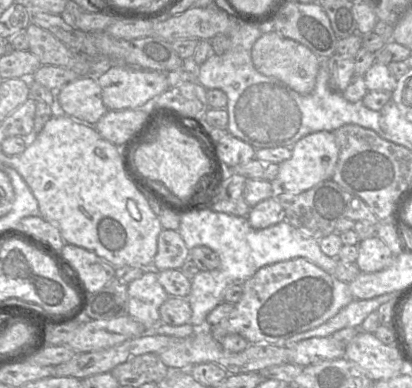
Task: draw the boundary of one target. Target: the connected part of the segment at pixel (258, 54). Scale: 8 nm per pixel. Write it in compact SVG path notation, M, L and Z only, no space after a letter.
M263 30L251 50L251 59L255 69L265 75L274 77L301 95L310 94L315 87L316 77L321 65L321 59L305 45L285 38L275 30Z

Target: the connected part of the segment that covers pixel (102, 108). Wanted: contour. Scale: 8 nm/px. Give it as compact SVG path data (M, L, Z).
M95 75L80 76L67 83L57 92L57 99L57 111L91 124L97 123L108 111Z

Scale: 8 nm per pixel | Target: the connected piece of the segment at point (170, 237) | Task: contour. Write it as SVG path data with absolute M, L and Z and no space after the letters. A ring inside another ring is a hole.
M162 229L158 236L157 252L153 260L153 269L180 269L190 258L187 248L178 230Z

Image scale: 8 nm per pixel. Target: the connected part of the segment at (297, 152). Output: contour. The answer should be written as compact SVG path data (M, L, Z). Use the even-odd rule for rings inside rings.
M319 131L308 134L292 146L292 155L279 163L275 185L278 190L302 192L331 179L339 158L339 149L333 132Z

